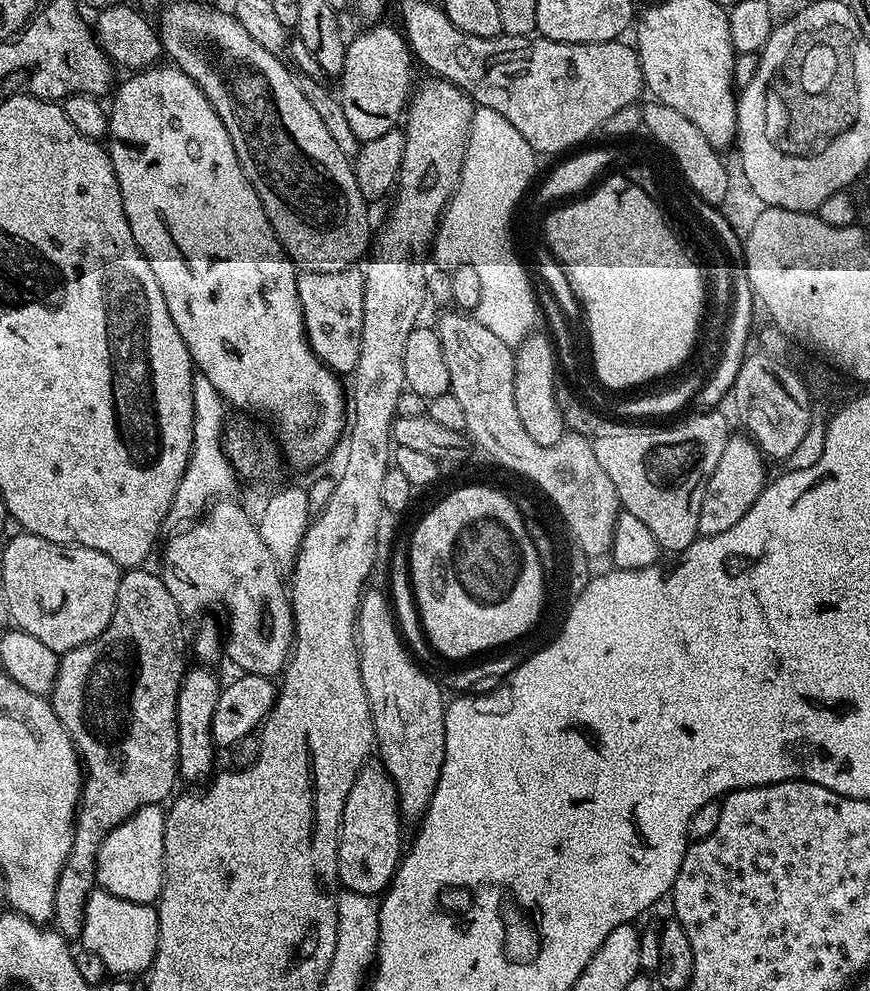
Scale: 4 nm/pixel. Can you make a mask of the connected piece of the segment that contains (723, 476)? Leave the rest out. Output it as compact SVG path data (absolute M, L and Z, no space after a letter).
M729 435L726 450L722 450L722 458L718 458L718 466L714 466L714 474L710 474L710 482L706 482L706 494L702 498L702 510L698 518L700 536L722 534L722 530L730 530L734 522L742 522L742 514L758 502L770 475L764 469L766 457L757 448L756 443L747 435Z

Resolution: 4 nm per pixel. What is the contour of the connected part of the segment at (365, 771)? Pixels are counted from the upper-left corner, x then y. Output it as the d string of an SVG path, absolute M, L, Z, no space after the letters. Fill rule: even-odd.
M369 759L354 778L354 786L350 786L350 794L346 798L344 807L344 822L340 837L340 853L338 854L338 866L340 867L340 882L347 891L376 896L383 893L392 883L392 876L400 867L402 859L402 844L400 848L400 803L398 802L398 790L379 759Z

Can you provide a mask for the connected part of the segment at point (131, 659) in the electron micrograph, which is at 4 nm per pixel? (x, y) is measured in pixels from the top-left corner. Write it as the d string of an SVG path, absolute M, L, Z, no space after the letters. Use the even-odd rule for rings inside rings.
M144 566L130 568L121 575L112 620L106 630L102 630L102 634L98 634L98 638L88 644L60 656L58 674L50 693L54 714L60 719L66 734L70 734L76 753L80 756L83 772L74 842L62 866L62 874L58 874L58 886L54 886L54 914L51 918L56 931L69 942L79 941L82 934L88 895L97 887L98 850L106 834L110 834L110 830L142 810L142 806L163 805L173 795L172 787L178 784L180 759L176 707L178 690L186 671L186 620L174 598L170 598L170 590L166 590L163 579L146 569Z

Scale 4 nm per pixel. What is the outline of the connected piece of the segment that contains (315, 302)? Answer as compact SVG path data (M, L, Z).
M359 267L340 272L301 271L296 277L298 298L304 315L304 332L314 355L337 374L355 373L362 350L364 325L364 273Z

